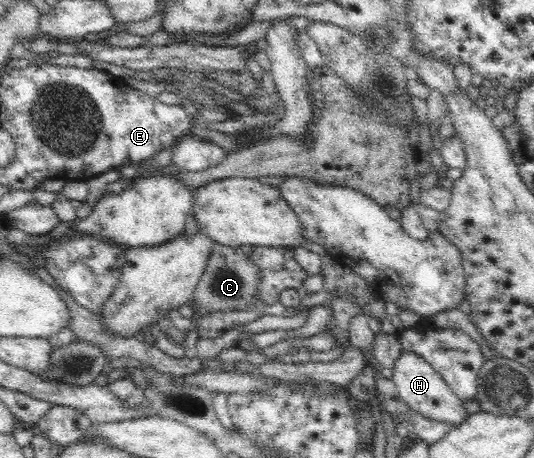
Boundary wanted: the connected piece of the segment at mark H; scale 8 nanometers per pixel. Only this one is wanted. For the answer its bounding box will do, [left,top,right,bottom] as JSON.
[392,350,469,426]

